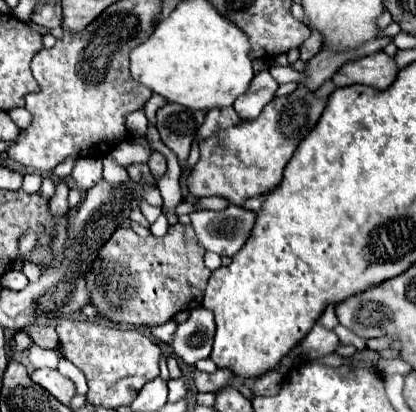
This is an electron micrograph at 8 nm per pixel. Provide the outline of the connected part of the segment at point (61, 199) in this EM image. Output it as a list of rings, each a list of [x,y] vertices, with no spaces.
[[[60,182],[58,186],[56,186],[56,196],[50,200],[50,204],[48,204],[48,210],[50,210],[50,214],[54,216],[54,218],[62,218],[62,216],[66,216],[70,210],[68,210],[68,186],[66,186],[66,182]]]

